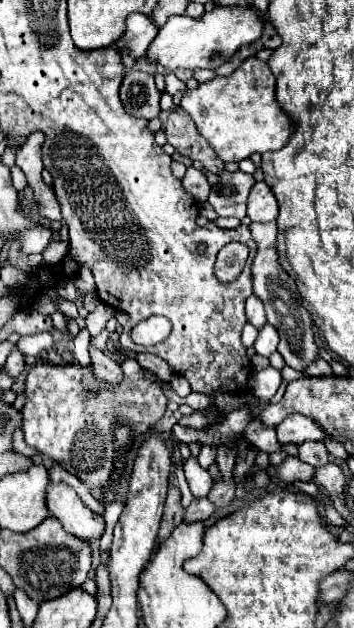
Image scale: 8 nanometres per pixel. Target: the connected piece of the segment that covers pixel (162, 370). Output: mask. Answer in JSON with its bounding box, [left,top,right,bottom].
[136,354,174,382]

